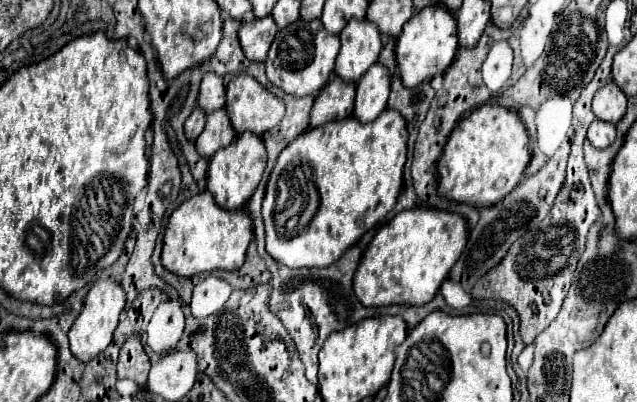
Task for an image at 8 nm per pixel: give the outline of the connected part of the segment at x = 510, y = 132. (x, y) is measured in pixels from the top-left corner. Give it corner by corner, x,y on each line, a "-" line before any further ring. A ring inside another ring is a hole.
484,104
452,130
438,160
438,190
442,196
470,206
492,206
508,196
530,162
528,132
516,110

